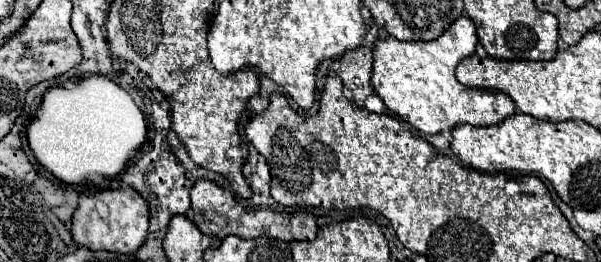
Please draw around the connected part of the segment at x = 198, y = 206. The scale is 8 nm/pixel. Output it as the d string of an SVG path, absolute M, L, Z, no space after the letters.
M197 180L197 184L191 188L191 210L193 210L193 222L197 228L211 236L211 238L221 238L223 236L241 236L241 238L259 238L259 236L269 236L269 238L279 238L283 242L295 242L295 240L305 240L311 242L317 236L317 222L309 212L296 212L285 214L277 212L273 208L253 208L247 210L241 204L235 202L233 194L225 192L217 184L209 180Z

